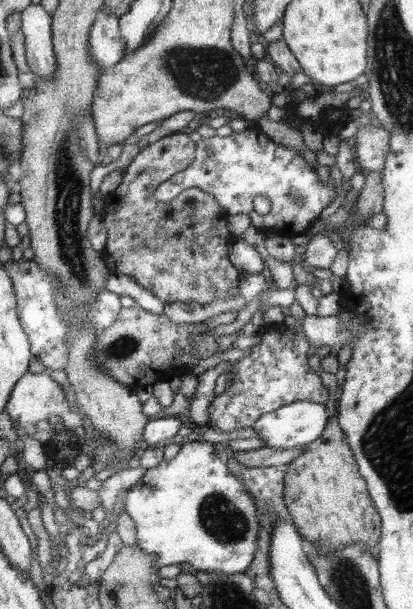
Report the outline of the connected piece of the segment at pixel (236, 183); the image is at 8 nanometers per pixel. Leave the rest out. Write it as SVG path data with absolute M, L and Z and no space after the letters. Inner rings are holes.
M253 126L241 132L234 132L225 137L202 137L196 142L197 155L194 163L165 183L158 185L154 197L163 203L170 203L174 196L179 196L189 188L205 189L215 197L228 214L244 213L250 217L247 223L255 228L275 229L279 235L291 238L301 235L311 223L319 217L319 213L333 202L338 191L329 179L327 184L319 181L317 171L301 159L299 153L289 151L287 147L275 145L261 131L253 131ZM211 149L212 155L207 154ZM257 195L265 195L271 201L270 212L260 215L253 207L253 199ZM297 199L303 199L299 202Z

